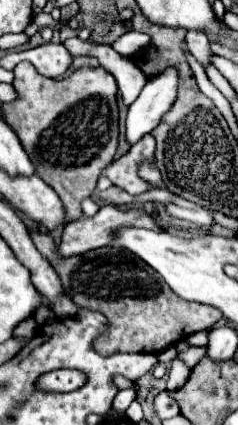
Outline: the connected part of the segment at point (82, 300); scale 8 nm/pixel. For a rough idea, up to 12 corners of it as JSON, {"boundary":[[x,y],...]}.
{"boundary":[[30,231],[64,293],[108,319],[100,355],[160,353],[222,313],[180,299],[140,257],[62,259]]}

